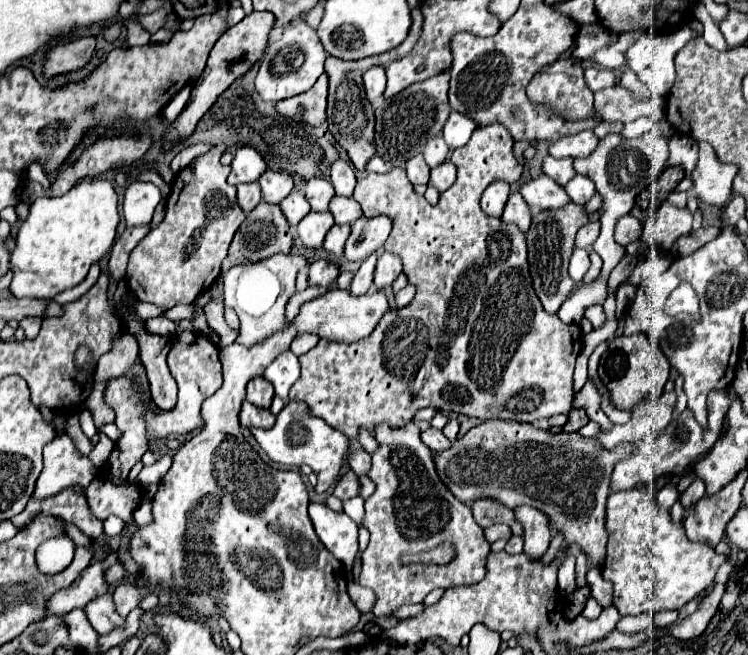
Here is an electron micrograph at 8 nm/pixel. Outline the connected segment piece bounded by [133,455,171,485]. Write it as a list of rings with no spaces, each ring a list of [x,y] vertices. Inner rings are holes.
[[[163,455],[157,463],[151,467],[143,467],[139,475],[133,479],[133,485],[149,485],[149,483],[159,483],[161,477],[169,471],[171,467],[171,455]]]

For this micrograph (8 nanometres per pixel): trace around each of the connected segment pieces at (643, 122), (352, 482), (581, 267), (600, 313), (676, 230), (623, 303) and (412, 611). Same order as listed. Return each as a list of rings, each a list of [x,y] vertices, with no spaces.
[[[637,117],[635,121],[625,123],[625,127],[623,127],[621,135],[623,135],[623,137],[627,137],[627,139],[639,137],[639,135],[643,135],[645,131],[649,131],[649,129],[653,127],[653,123],[655,123],[655,121],[653,121],[651,117]]]
[[[345,471],[345,473],[341,475],[341,479],[339,479],[339,483],[335,485],[333,495],[335,495],[337,499],[345,501],[345,499],[355,497],[357,493],[359,493],[359,481],[357,481],[357,475],[355,475],[353,471]]]
[[[575,249],[569,263],[569,277],[573,281],[581,281],[589,269],[589,253],[585,249]]]
[[[593,305],[593,307],[589,307],[589,309],[585,311],[585,317],[593,323],[593,329],[599,329],[599,327],[607,321],[607,315],[605,315],[605,311],[603,311],[601,305]]]
[[[671,205],[659,207],[659,211],[645,223],[643,241],[649,247],[659,247],[669,251],[671,245],[685,233],[691,231],[693,215],[687,209],[677,209]]]
[[[623,285],[619,291],[617,291],[617,319],[623,317],[625,309],[629,307],[629,303],[633,301],[635,297],[635,287],[633,285]]]
[[[403,605],[403,607],[395,609],[393,617],[395,619],[407,619],[407,617],[415,617],[421,611],[423,611],[423,605]]]

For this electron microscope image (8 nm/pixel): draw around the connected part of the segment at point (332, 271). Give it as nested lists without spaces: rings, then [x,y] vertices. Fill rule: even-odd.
[[[317,259],[309,265],[309,285],[315,287],[329,287],[335,283],[339,275],[339,267],[331,261],[325,259]]]

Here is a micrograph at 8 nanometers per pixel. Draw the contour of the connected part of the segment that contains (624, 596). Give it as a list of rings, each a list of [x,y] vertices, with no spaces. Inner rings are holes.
[[[639,489],[611,493],[607,499],[607,559],[603,565],[603,579],[613,583],[613,605],[621,615],[655,615],[665,609],[679,611],[693,597],[711,589],[719,565],[725,555],[719,555],[713,545],[705,541],[689,541],[681,523],[671,519],[669,509],[661,507],[655,499]]]

